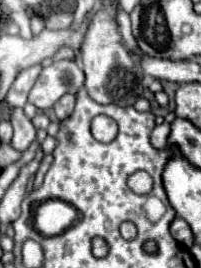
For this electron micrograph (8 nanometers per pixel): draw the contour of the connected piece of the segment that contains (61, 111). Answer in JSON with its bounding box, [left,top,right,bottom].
[53,93,75,119]

